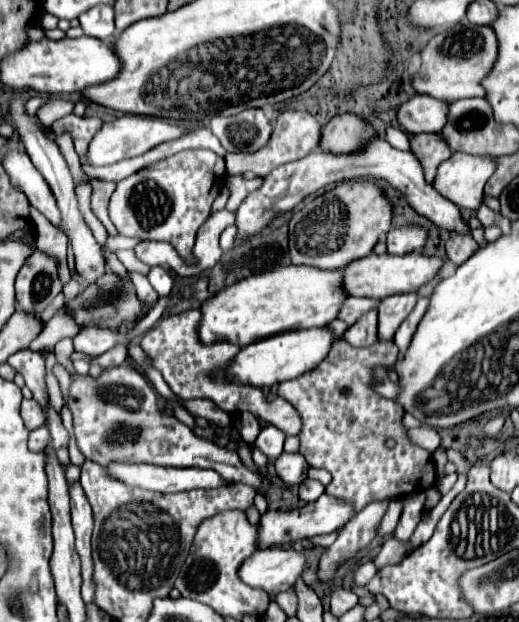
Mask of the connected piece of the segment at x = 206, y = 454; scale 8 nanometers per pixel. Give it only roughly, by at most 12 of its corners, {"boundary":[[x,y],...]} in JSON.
{"boundary":[[133,366],[71,374],[87,460],[197,466],[259,488],[235,450],[159,406]]}

